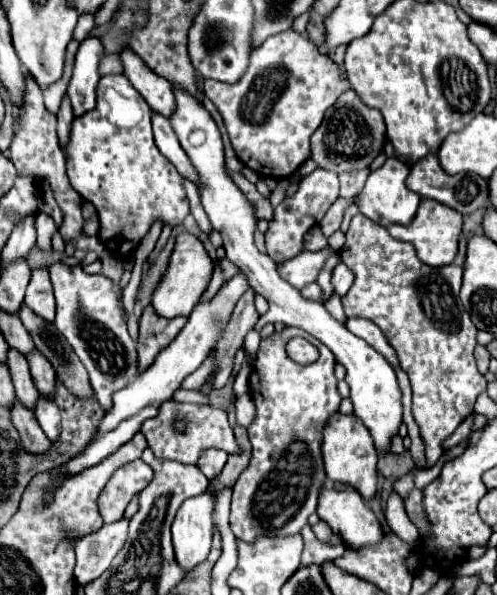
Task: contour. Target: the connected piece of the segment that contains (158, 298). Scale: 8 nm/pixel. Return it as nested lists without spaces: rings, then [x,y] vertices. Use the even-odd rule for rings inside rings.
[[[189,233],[179,235],[173,255],[171,255],[169,269],[151,299],[157,315],[161,315],[161,317],[179,317],[179,315],[189,317],[193,307],[199,303],[201,295],[207,291],[211,277],[213,277],[213,259],[205,251],[203,243],[195,235],[189,235]]]

